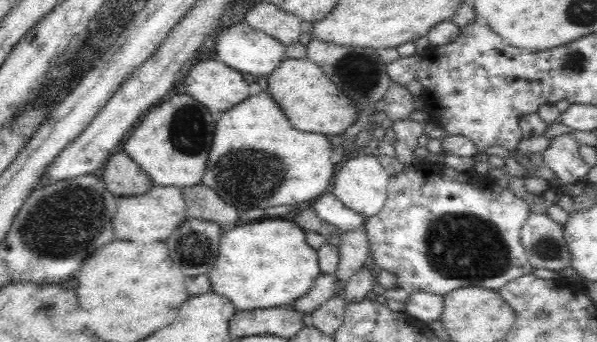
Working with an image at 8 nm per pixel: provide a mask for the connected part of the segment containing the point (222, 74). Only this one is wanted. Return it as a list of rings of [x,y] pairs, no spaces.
[[[207,59],[187,73],[187,93],[211,113],[224,112],[249,97],[249,85],[241,71],[218,59]]]

